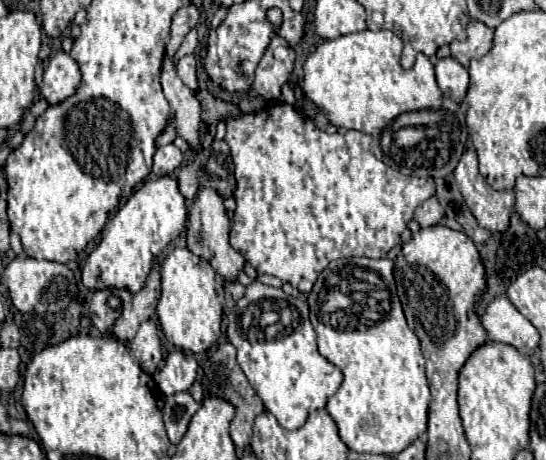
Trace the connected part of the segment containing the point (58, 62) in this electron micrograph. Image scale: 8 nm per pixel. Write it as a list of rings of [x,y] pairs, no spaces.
[[[58,51],[44,69],[44,83],[40,85],[40,93],[50,105],[58,105],[70,95],[74,95],[78,85],[80,85],[78,63],[68,53]]]

